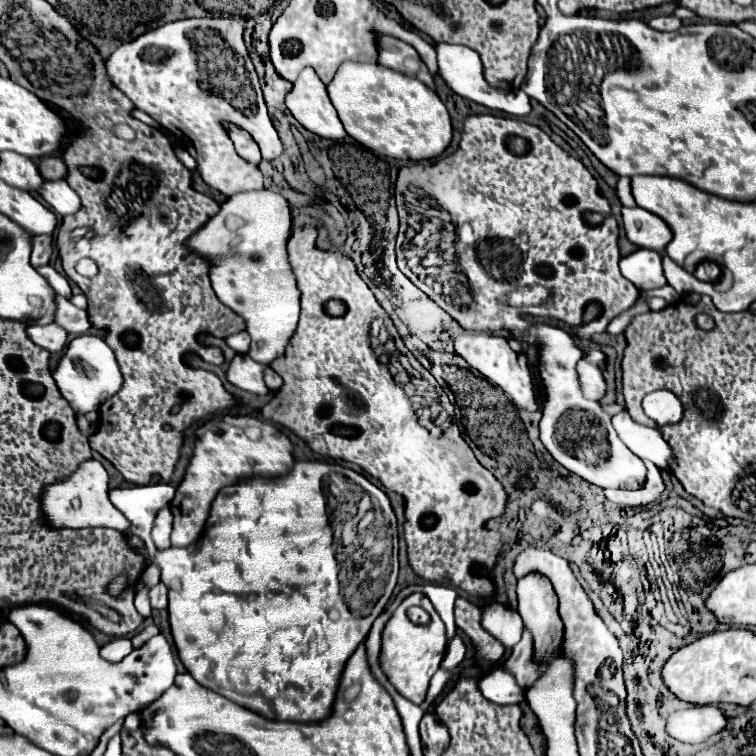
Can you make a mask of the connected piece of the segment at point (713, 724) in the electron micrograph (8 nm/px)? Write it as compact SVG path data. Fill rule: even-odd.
M694 705L668 717L668 735L684 743L704 743L726 729L728 717L716 705Z

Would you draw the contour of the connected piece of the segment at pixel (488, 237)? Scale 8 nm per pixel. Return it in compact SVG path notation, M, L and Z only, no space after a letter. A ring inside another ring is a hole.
M472 115L472 117L468 117L466 123L464 123L464 133L462 133L460 147L458 147L456 153L452 153L452 155L448 155L446 159L440 159L440 161L436 161L436 163L432 163L432 165L410 165L410 167L402 167L402 169L400 169L400 173L398 173L398 187L408 187L408 185L420 187L420 189L424 189L430 197L434 197L434 199L440 203L440 207L444 207L444 209L450 213L450 217L452 217L454 223L470 223L472 229L474 229L474 243L472 243L472 245L456 243L456 247L460 247L460 249L456 249L460 271L468 277L468 285L472 287L472 305L468 305L466 309L452 309L450 315L452 315L464 329L470 329L470 331L502 331L502 329L504 329L504 331L514 331L514 329L516 329L516 331L526 331L526 329L534 323L532 319L542 317L542 319L562 321L562 323L566 323L566 325L572 327L572 331L576 333L578 339L590 341L592 335L606 331L608 323L610 323L616 315L620 315L622 311L630 309L630 307L636 303L638 295L640 295L640 291L636 289L636 285L630 283L628 279L624 279L624 277L620 275L620 269L618 269L618 259L620 259L620 251L618 251L618 223L616 223L616 219L612 219L612 215L610 215L610 205L608 205L608 201L600 195L596 179L594 179L592 173L582 165L582 161L578 161L576 157L568 155L568 153L566 153L562 147L558 147L540 127L530 125L530 123L526 123L524 119L500 117L500 115ZM532 283L544 285L544 287L548 287L550 291L554 291L552 297L550 297L544 305L540 305L540 307L510 307L510 305L502 305L502 303L500 303L500 297L502 297L502 295L506 295L506 293L510 293L510 291L514 291L514 289L532 285ZM592 301L600 303L602 313L600 313L600 317L596 317L594 321L584 323L584 321L582 321L584 309L586 309L586 305L592 303Z

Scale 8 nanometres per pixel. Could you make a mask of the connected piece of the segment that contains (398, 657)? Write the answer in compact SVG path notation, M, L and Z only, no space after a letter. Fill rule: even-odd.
M412 593L408 595L398 609L394 611L394 615L390 617L390 621L386 623L384 631L382 631L382 649L380 649L380 667L386 673L388 681L396 687L396 691L406 697L412 703L422 703L428 691L428 681L430 677L436 673L436 669L440 667L444 653L446 653L446 627L440 619L440 615L436 613L436 609L432 607L430 599L424 593ZM412 605L420 605L424 607L432 621L428 625L416 625L406 617L406 609Z

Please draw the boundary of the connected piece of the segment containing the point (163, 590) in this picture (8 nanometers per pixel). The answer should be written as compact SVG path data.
M164 583L150 589L150 601L154 609L166 609L168 605L168 587Z

